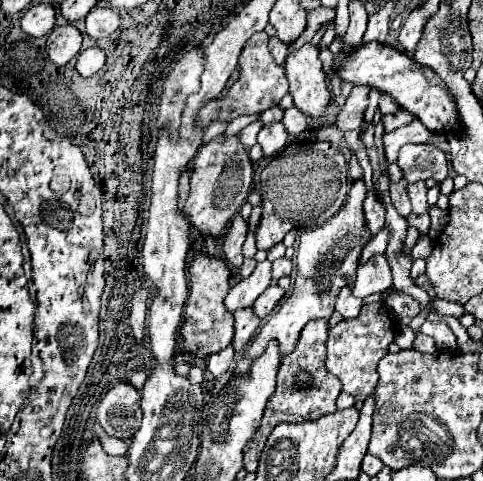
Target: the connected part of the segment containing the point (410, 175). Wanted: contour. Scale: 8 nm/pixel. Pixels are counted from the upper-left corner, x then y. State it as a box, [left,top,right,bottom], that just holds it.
[398,144,448,182]

